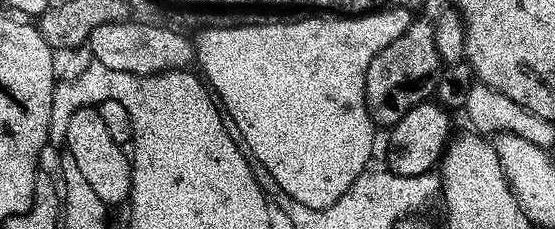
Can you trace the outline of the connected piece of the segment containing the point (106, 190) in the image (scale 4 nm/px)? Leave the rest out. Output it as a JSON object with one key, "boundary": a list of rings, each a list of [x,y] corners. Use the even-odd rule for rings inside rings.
{"boundary":[[[74,107],[71,118],[63,130],[67,154],[75,158],[75,166],[79,166],[79,174],[87,178],[91,190],[99,194],[99,198],[106,206],[113,204],[124,205],[129,199],[131,182],[133,181],[133,166],[126,149],[111,138],[107,126],[103,126],[103,118],[99,118],[96,107]]]}

